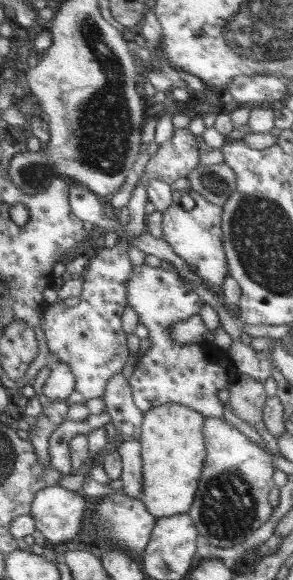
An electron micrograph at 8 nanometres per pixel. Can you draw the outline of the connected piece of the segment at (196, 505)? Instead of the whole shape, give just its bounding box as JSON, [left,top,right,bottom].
[187,417,275,548]

